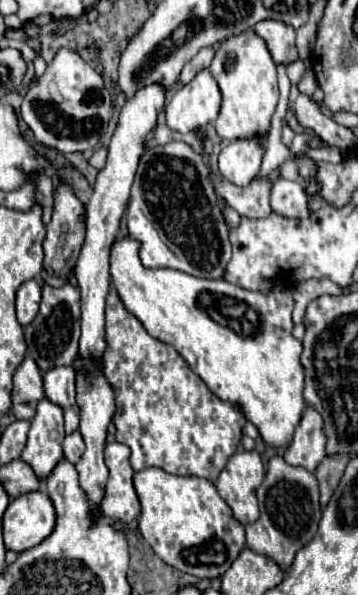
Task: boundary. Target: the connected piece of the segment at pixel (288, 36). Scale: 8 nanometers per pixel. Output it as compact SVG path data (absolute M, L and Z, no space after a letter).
M262 20L252 30L264 38L276 66L292 64L298 60L298 48L296 48L296 32L292 26L278 22L278 20Z

